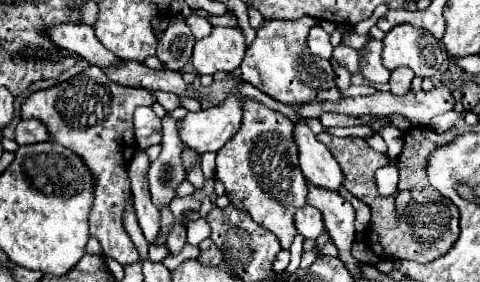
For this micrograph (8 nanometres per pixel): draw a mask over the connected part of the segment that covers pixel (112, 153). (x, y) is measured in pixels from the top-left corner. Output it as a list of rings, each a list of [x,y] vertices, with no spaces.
[[[88,66],[82,72],[82,78],[78,82],[68,80],[68,82],[60,82],[52,88],[32,92],[22,102],[22,108],[20,108],[22,118],[38,118],[40,122],[44,122],[50,128],[50,134],[52,134],[50,140],[58,142],[58,144],[70,148],[72,152],[76,152],[78,156],[82,156],[84,164],[94,172],[94,178],[98,180],[98,184],[96,184],[94,206],[92,206],[92,212],[90,212],[90,234],[100,240],[100,244],[104,248],[104,256],[114,258],[122,266],[138,262],[138,250],[134,248],[128,232],[122,226],[122,212],[124,212],[124,206],[130,198],[128,162],[130,162],[130,158],[136,150],[132,114],[138,106],[152,106],[154,102],[156,102],[156,96],[150,90],[138,90],[138,88],[128,88],[128,86],[114,84],[112,80],[108,80],[108,76],[98,66]]]

